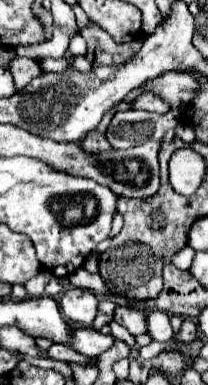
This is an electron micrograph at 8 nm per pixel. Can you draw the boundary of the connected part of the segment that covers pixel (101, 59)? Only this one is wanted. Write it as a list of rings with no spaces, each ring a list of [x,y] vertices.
[[[91,22],[89,28],[81,30],[81,36],[89,44],[89,50],[87,50],[85,56],[93,62],[93,66],[121,64],[121,62],[129,60],[141,48],[141,40],[131,40],[131,42],[125,42],[125,44],[117,44],[105,30],[101,30],[93,22]]]

